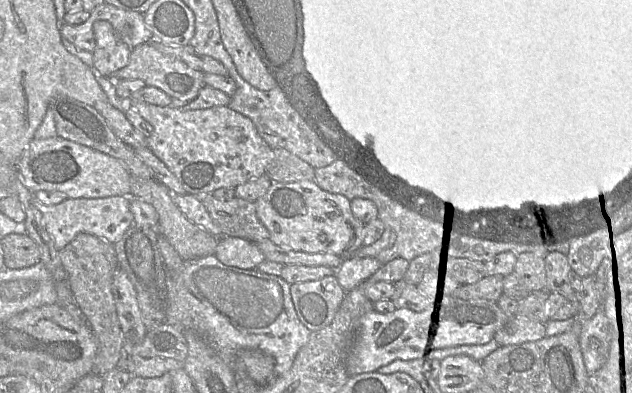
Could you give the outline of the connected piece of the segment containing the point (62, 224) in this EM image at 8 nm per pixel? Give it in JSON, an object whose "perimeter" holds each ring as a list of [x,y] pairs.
{"perimeter":[[[109,196],[102,198],[66,198],[55,205],[45,205],[34,198],[33,202],[42,215],[42,225],[52,237],[58,250],[65,247],[81,233],[90,233],[114,244],[134,224],[131,211],[131,196]]]}

